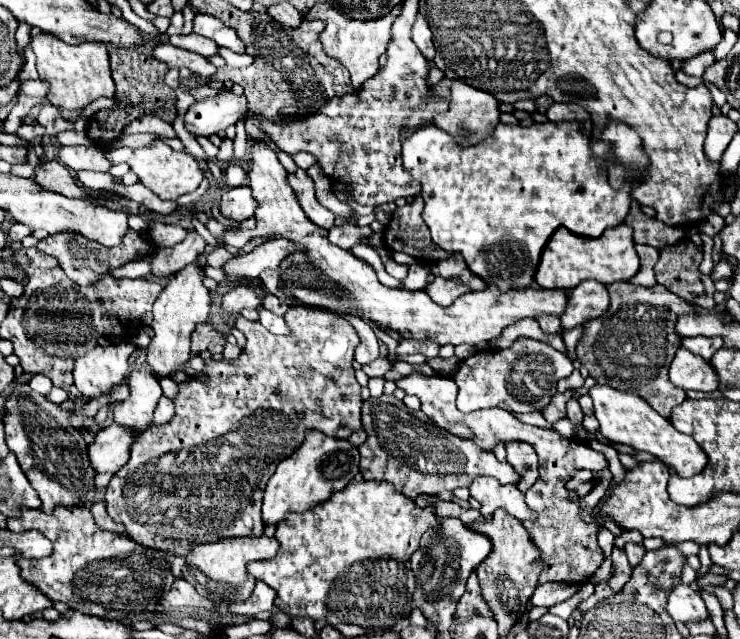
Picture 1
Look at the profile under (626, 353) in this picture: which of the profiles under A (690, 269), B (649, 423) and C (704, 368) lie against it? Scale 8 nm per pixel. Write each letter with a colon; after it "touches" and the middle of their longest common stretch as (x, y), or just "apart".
A: touches (679, 296)
B: touches (637, 395)
C: touches (669, 376)

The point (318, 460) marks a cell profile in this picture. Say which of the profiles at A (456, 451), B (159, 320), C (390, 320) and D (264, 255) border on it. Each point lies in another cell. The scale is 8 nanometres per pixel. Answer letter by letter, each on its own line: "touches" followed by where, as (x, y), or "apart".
A: touches (359, 459)
B: apart
C: apart
D: apart

